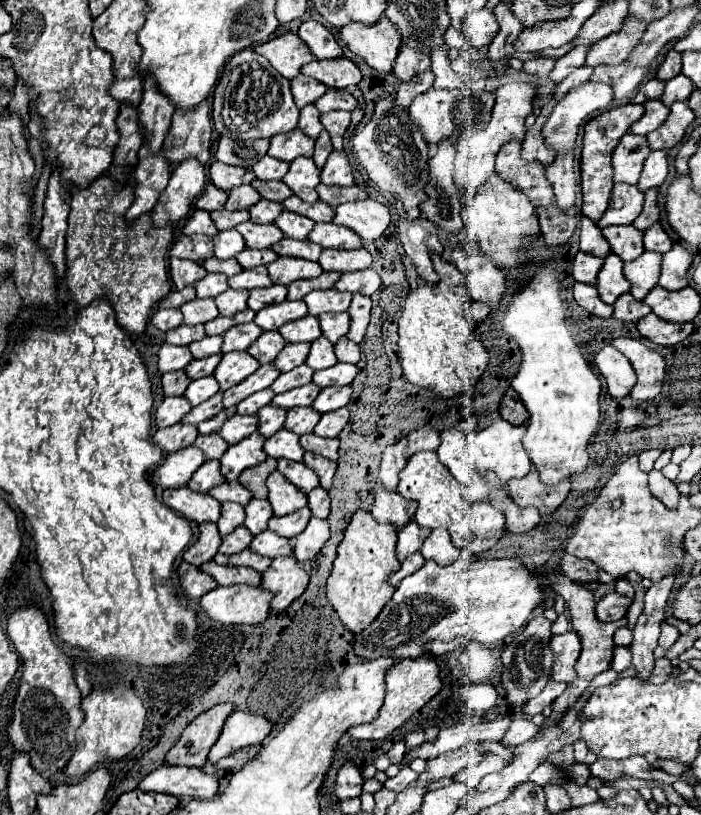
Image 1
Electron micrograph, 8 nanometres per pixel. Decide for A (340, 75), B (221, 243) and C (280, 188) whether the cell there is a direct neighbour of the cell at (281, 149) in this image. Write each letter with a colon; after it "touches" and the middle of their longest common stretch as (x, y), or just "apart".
A: apart
B: apart
C: apart

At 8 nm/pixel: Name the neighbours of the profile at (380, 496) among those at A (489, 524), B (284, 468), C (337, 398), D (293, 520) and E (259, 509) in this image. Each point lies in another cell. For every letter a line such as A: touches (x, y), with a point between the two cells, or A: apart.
A: touches (410, 499)
B: apart
C: apart
D: apart
E: apart

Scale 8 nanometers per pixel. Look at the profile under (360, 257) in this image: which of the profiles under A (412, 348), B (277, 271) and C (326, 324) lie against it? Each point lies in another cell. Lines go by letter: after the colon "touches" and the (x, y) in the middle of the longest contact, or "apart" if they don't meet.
A: apart
B: touches (320, 265)
C: apart

